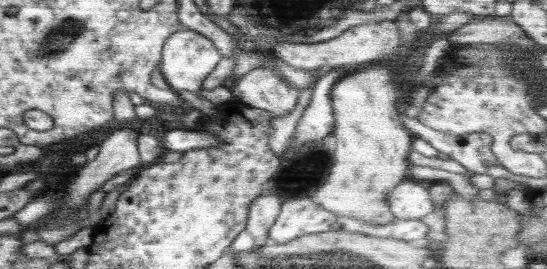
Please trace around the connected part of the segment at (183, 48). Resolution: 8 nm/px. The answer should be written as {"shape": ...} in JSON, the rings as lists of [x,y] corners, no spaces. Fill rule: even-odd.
{"shape":[[[181,26],[178,32],[174,32],[170,38],[165,40],[161,52],[161,62],[157,70],[163,74],[170,88],[175,91],[190,90],[190,92],[196,92],[200,96],[208,98],[210,102],[218,104],[228,98],[227,87],[220,86],[206,90],[202,89],[202,82],[216,69],[221,58],[218,48],[207,36]]]}

